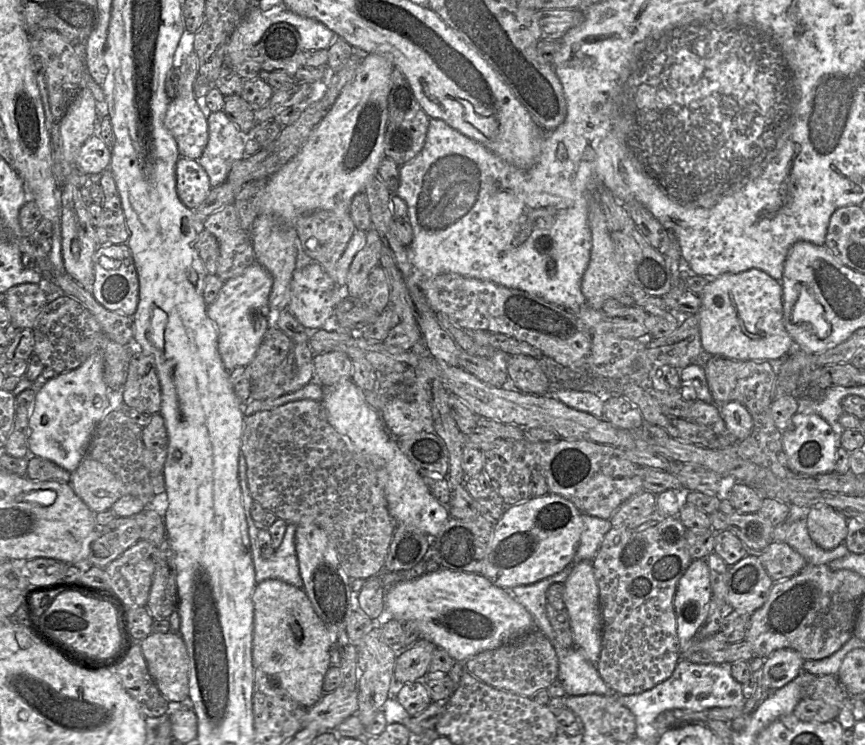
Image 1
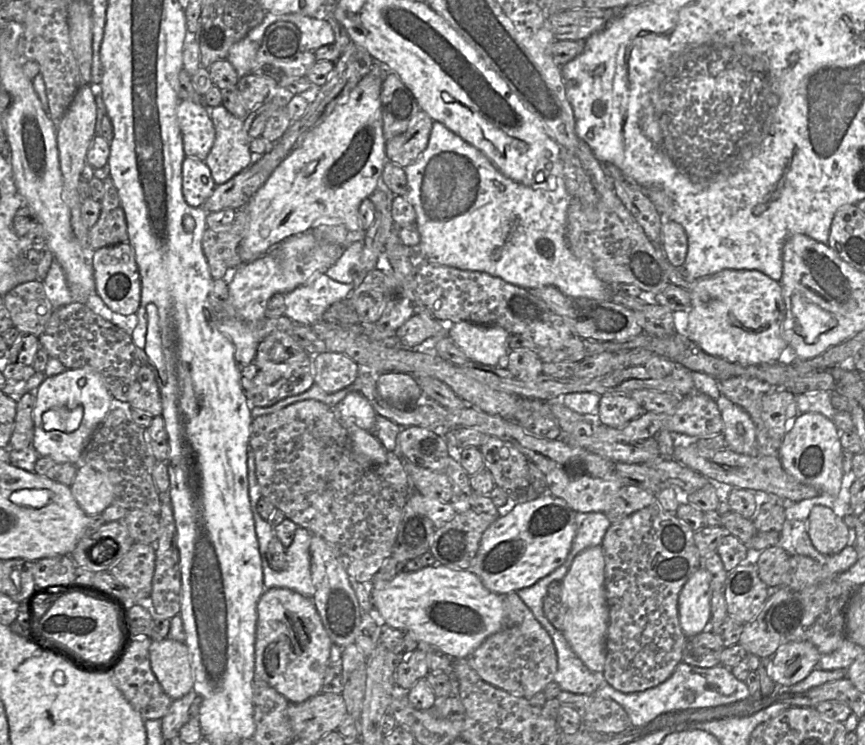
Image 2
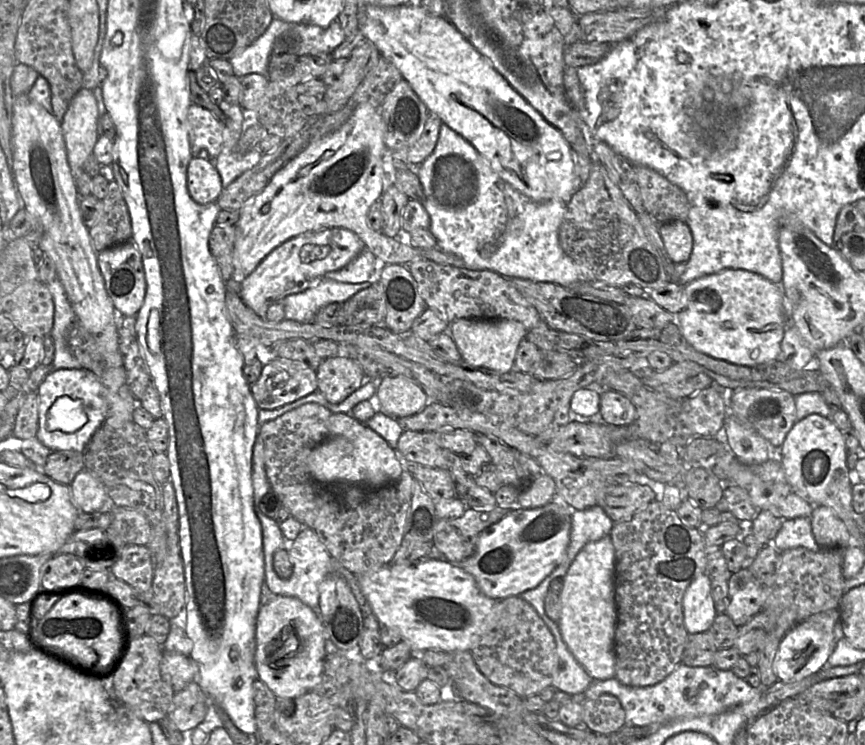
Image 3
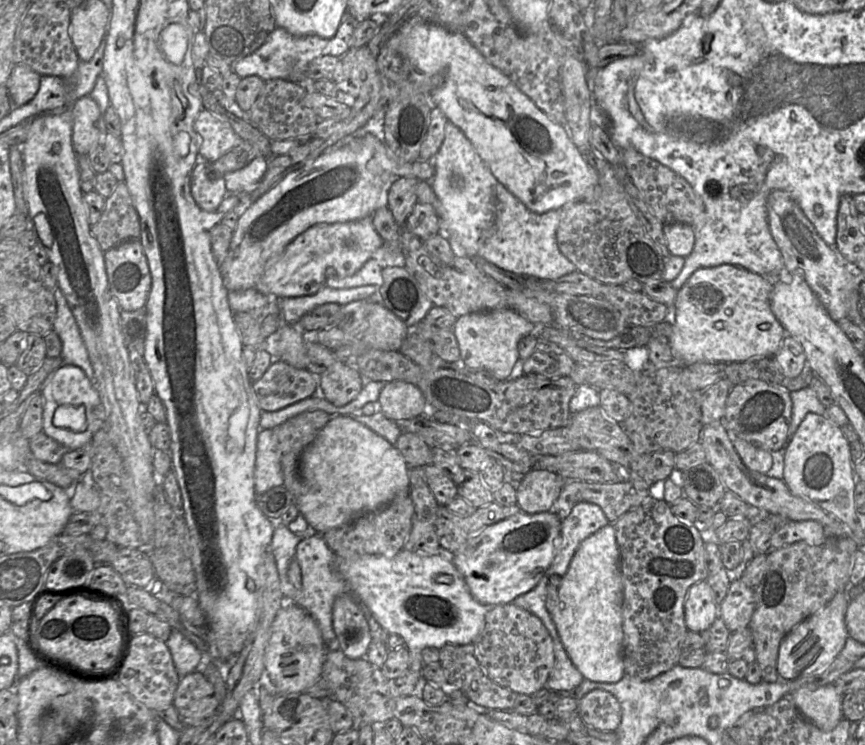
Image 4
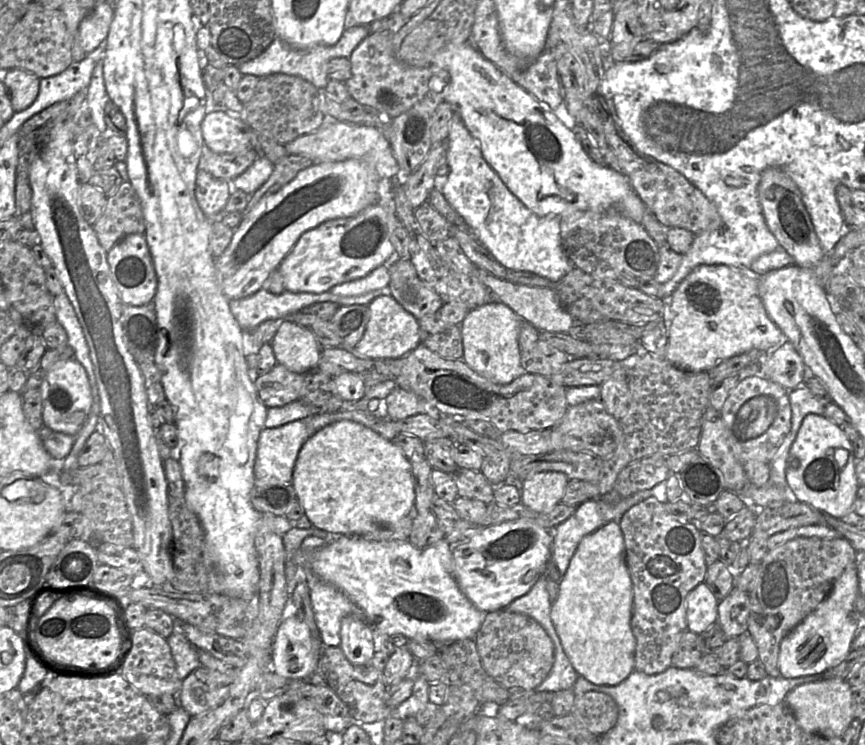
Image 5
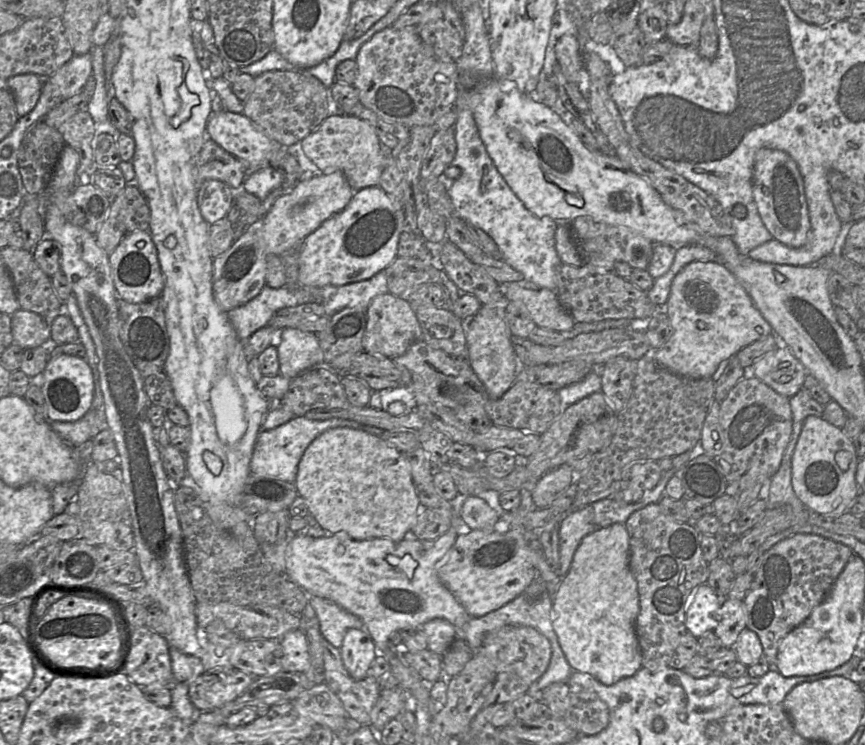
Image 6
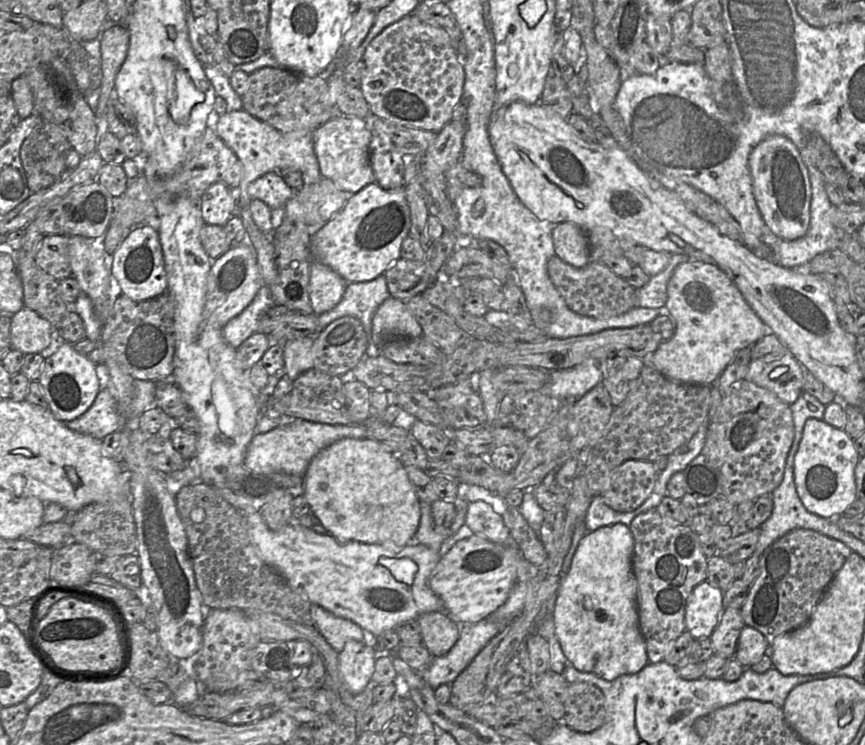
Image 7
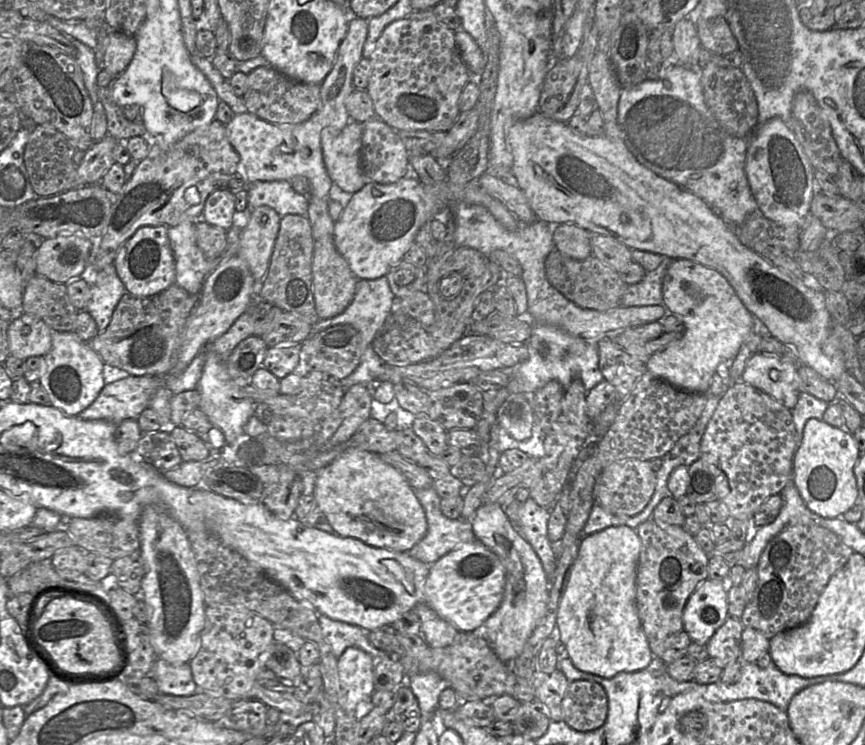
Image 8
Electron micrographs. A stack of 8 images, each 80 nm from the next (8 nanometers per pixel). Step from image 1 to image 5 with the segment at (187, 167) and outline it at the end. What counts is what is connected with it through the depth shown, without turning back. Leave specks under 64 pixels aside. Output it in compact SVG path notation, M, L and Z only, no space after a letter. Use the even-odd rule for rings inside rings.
M198 170L195 184L195 198L203 213L208 217L223 211L232 193L230 181L218 179L204 170Z

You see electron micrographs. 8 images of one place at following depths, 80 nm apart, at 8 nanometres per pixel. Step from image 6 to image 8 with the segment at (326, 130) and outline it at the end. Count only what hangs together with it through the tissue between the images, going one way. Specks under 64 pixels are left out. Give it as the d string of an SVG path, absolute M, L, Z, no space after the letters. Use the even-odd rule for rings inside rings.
M351 120L339 132L321 133L323 162L335 185L354 194L366 183L360 161L363 123Z

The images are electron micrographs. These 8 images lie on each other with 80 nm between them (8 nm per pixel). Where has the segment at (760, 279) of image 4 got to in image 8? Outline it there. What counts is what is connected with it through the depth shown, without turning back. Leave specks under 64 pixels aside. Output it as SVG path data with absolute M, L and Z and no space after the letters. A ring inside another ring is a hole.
M675 259L668 266L663 279L663 305L668 313L682 318L685 331L678 340L647 359L647 371L677 388L708 394L718 366L722 362L731 362L754 333L753 314L745 307L734 288L721 273L687 259Z

